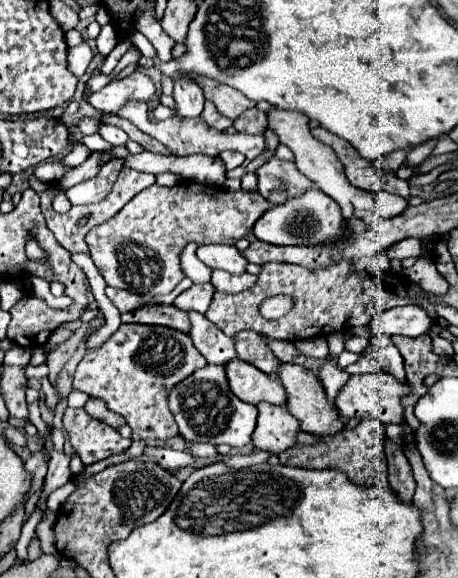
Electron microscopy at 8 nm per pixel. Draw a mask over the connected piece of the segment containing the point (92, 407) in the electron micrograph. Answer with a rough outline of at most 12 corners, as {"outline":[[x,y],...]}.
{"outline":[[89,398],[89,416],[117,428],[125,424],[121,416],[109,412],[101,400]]}

